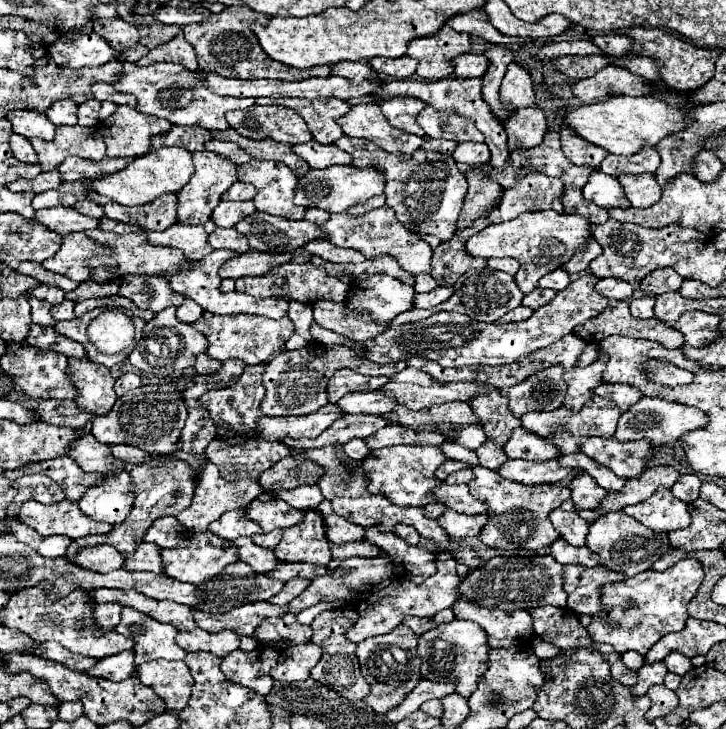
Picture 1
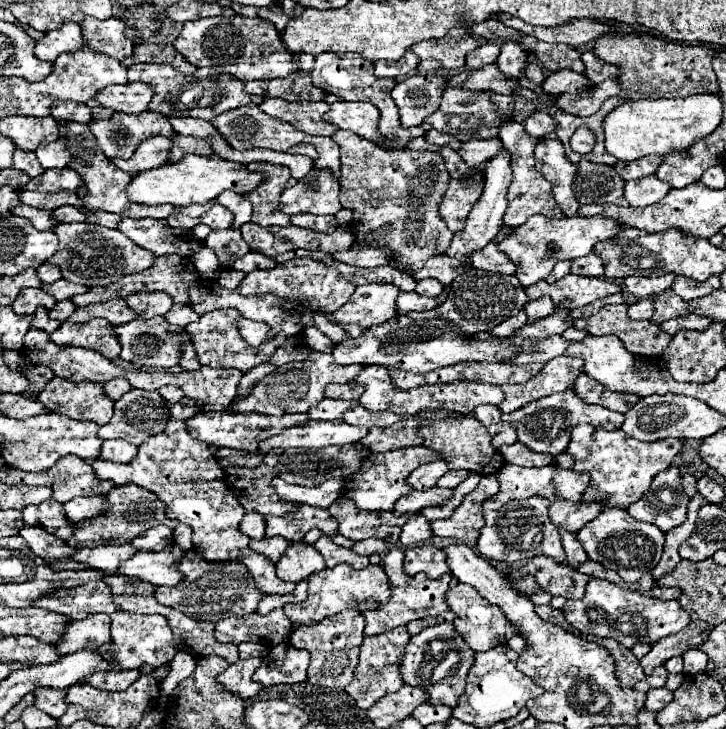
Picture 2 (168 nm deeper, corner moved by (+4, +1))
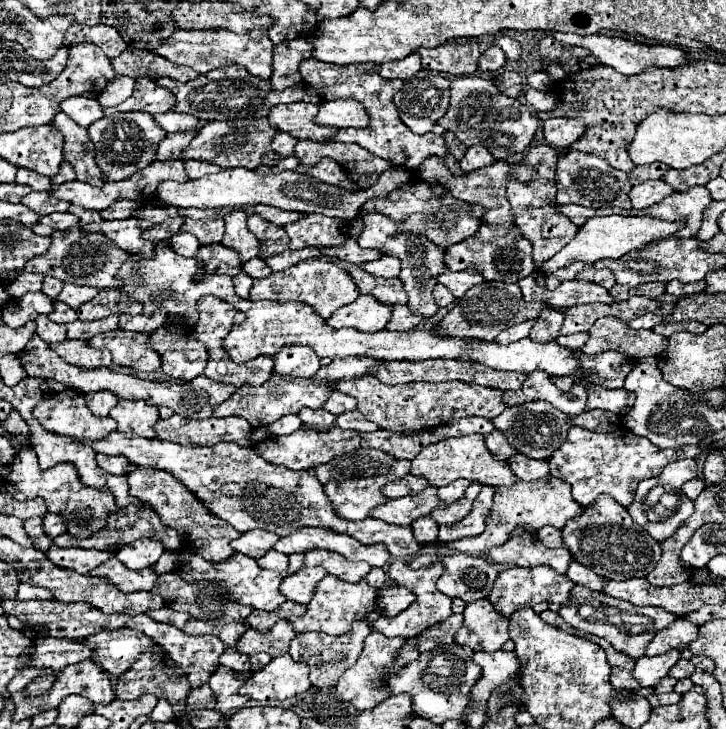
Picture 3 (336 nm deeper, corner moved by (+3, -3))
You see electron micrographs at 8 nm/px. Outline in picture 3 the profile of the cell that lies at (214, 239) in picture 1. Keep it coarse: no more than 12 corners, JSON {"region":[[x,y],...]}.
{"region":[[221,243],[203,245],[197,261],[209,273],[233,277],[241,255]]}

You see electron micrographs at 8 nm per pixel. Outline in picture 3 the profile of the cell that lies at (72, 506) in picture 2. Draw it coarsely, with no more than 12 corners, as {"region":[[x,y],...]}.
{"region":[[45,515],[45,531],[49,537],[65,533],[63,515]]}

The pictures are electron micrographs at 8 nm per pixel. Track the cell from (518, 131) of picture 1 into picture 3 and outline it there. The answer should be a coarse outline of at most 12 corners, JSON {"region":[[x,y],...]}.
{"region":[[547,119],[545,141],[557,149],[583,135],[579,119]]}

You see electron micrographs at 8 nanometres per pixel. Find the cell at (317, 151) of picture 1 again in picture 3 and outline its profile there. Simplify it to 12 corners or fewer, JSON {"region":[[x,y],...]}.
{"region":[[289,133],[273,137],[273,151],[281,157],[293,155],[297,139]]}

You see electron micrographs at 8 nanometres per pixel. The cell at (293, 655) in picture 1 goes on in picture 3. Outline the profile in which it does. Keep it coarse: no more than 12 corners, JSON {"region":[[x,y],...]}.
{"region":[[285,653],[255,671],[241,695],[283,701],[311,687],[305,661]]}

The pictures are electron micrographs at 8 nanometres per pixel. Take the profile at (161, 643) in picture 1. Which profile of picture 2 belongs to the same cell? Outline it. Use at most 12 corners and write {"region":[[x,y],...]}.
{"region":[[112,613],[120,669],[168,665],[178,653],[162,615]]}

